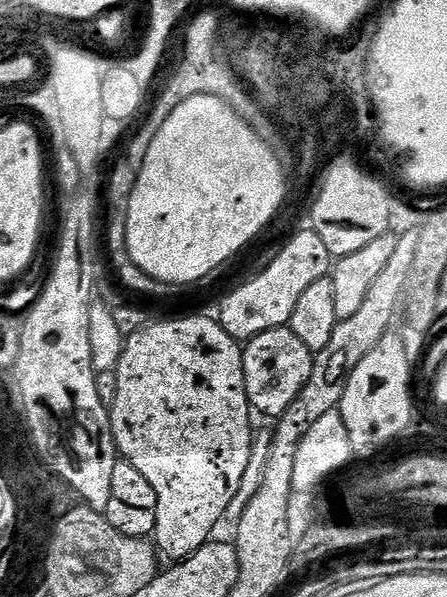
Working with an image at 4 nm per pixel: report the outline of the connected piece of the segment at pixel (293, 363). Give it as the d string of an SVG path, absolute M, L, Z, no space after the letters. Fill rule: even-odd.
M288 326L272 328L263 334L252 336L244 345L241 354L250 409L254 413L262 412L265 416L280 418L287 406L291 406L291 402L299 398L299 390L307 386L307 378L311 378L314 355L303 342L303 338L299 338L299 334L295 334Z

